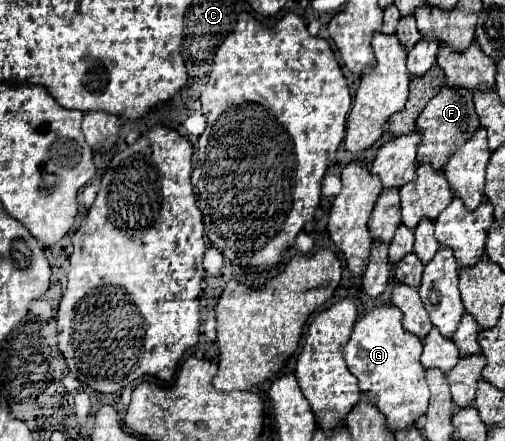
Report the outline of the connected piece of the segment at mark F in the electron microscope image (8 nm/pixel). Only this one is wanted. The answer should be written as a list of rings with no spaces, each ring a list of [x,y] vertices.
[[[443,86],[439,94],[435,94],[431,102],[427,102],[421,116],[417,118],[417,130],[423,132],[423,140],[417,148],[417,162],[419,164],[427,162],[435,170],[443,168],[447,164],[447,156],[451,154],[451,150],[455,150],[455,146],[461,146],[475,132],[477,126],[479,126],[479,116],[475,114],[471,90]]]

